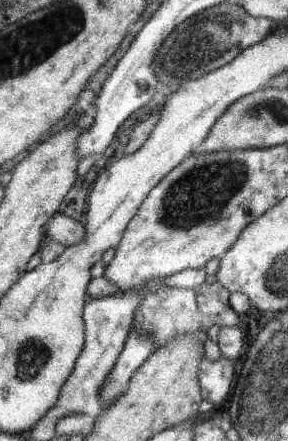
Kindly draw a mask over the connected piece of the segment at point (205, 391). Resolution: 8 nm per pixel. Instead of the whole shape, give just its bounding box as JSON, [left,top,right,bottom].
[198,354,237,404]

